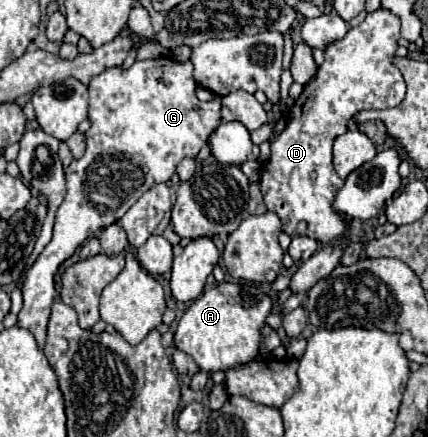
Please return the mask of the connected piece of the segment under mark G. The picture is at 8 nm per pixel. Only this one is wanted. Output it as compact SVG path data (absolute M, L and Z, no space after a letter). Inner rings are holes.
M160 56L156 60L136 60L128 70L122 70L120 66L106 68L102 74L94 76L88 84L90 90L90 114L88 120L92 122L86 136L86 154L78 160L72 160L72 164L66 168L66 198L56 210L54 220L54 236L50 244L40 252L38 260L32 264L32 268L26 272L24 284L22 284L22 298L24 306L18 312L18 326L26 328L34 334L40 348L44 348L46 342L46 324L50 318L50 306L56 296L54 288L54 274L58 266L74 254L74 250L90 236L94 236L104 226L114 224L120 220L126 210L154 184L168 182L172 174L176 172L176 166L182 158L196 158L200 148L206 144L210 132L222 122L220 118L220 98L216 96L210 102L200 102L196 98L196 82L192 76L192 62L178 62L166 56ZM106 164L112 174L102 178L94 170Z

